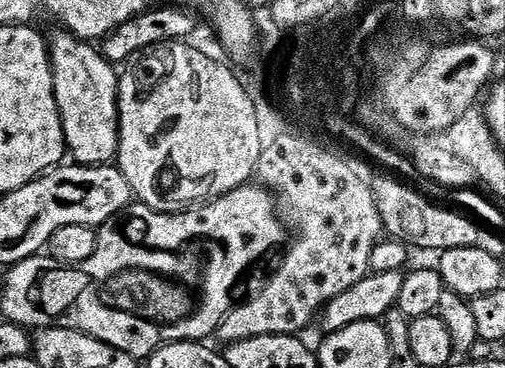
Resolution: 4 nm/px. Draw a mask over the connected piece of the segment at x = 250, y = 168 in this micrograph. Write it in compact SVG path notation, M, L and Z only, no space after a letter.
M175 42L173 44L153 44L150 48L139 52L133 60L121 69L118 78L118 154L116 167L128 180L133 195L141 203L158 212L176 212L187 206L197 206L209 202L219 196L236 190L241 184L247 183L257 173L258 159L262 153L259 127L256 122L256 108L245 93L244 86L236 80L234 68L229 63L221 64L213 60L206 52L186 44L190 42Z

